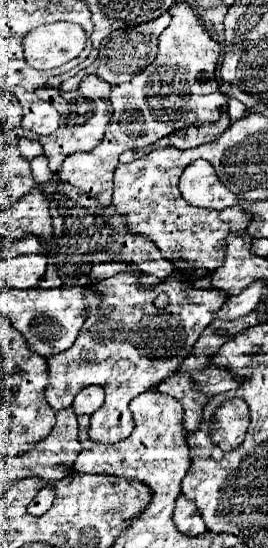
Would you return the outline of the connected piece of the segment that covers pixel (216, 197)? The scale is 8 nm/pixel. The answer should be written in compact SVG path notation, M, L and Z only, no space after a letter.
M196 160L184 170L180 192L188 204L198 208L224 210L236 204L236 196L218 180L214 168L204 160Z

